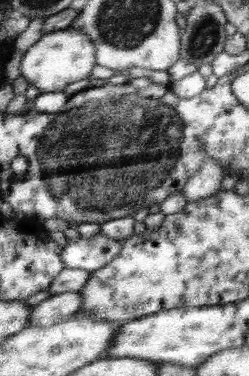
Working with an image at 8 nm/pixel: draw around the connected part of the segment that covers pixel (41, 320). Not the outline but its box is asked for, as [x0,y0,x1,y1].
[30,292,82,327]

